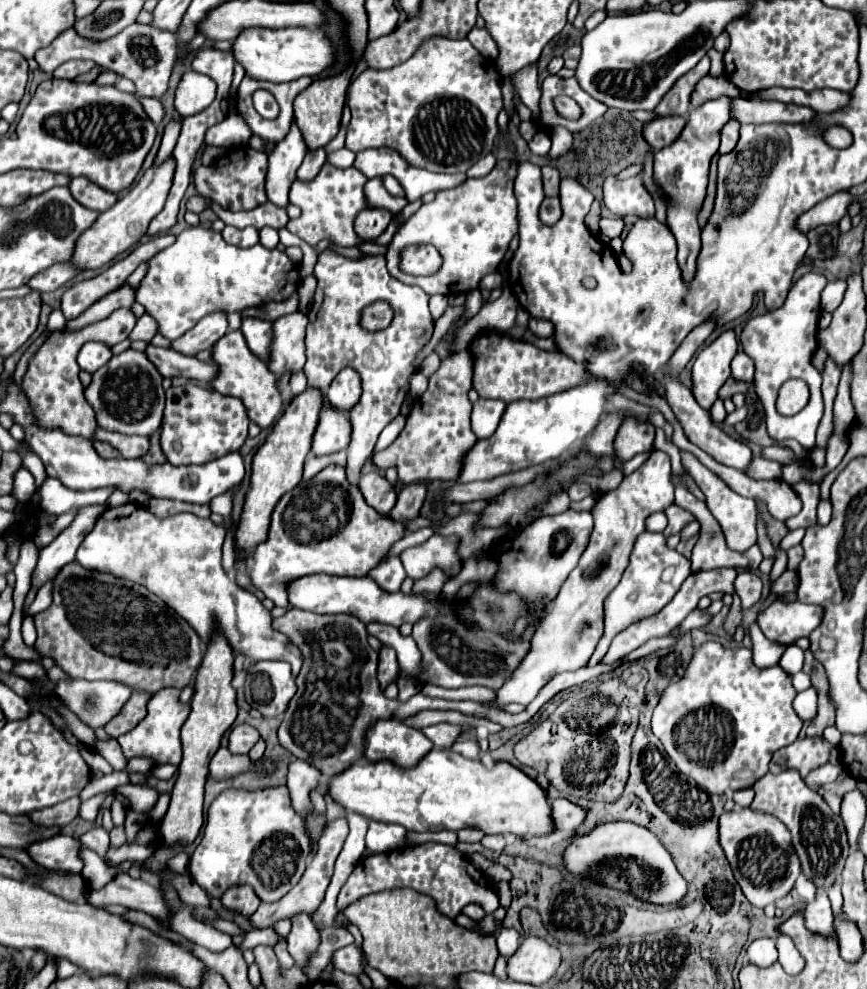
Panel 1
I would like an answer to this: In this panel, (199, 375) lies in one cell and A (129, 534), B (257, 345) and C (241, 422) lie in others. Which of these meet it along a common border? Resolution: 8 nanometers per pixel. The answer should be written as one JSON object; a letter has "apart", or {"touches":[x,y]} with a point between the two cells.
{"A":"apart","B":"apart","C":{"touches":[197,382]}}

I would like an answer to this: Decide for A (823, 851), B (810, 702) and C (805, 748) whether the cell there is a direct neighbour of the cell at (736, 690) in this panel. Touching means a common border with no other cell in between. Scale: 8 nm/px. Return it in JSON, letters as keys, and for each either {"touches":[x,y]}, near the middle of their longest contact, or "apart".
{"A":{"touches":[759,778]},"B":{"touches":[794,709]},"C":{"touches":[777,750]}}

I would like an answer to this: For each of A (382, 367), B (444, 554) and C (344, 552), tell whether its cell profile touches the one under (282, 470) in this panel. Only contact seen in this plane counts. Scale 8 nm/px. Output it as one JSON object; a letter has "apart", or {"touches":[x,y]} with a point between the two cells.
{"A":{"touches":[316,388]},"B":"apart","C":{"touches":[270,517]}}

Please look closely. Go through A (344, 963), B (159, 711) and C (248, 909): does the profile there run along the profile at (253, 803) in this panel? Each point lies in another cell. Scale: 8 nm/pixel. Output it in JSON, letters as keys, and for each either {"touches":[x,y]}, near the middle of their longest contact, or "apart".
{"A":"apart","B":"apart","C":{"touches":[243,885]}}

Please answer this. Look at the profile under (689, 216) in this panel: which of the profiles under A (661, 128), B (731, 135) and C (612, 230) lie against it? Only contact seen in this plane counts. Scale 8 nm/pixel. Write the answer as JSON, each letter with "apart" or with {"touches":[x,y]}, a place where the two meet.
{"A":{"touches":[676,137]},"B":{"touches":[720,133]},"C":"apart"}

